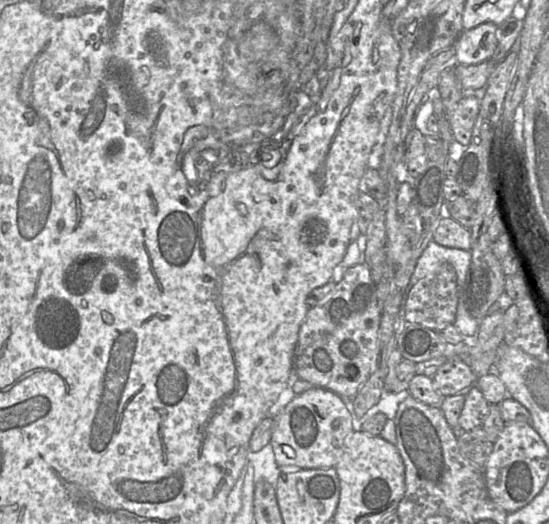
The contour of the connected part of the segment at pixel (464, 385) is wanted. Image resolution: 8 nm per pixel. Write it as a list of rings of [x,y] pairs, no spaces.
[[[459,357],[449,358],[441,364],[432,379],[434,389],[442,397],[466,394],[478,382],[470,366]]]

